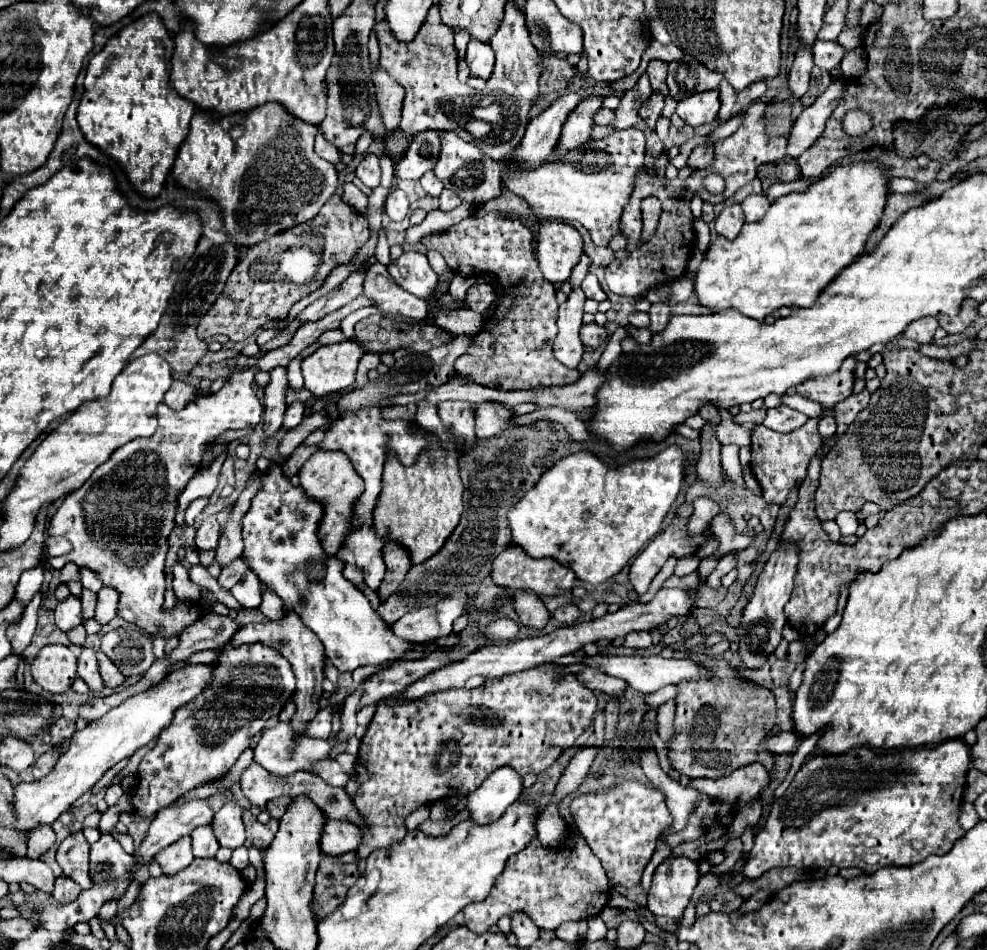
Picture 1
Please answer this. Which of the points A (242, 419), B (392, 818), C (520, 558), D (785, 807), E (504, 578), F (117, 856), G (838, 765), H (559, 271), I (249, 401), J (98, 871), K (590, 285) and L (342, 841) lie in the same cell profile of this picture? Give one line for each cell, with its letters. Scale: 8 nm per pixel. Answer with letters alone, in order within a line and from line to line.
A I
B
C E
D G
F J
H
K
L

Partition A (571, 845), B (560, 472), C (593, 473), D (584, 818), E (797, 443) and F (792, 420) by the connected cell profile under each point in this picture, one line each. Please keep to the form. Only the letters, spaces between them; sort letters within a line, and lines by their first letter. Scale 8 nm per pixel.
A
B C
D
E
F

